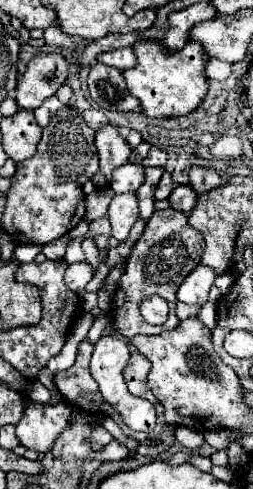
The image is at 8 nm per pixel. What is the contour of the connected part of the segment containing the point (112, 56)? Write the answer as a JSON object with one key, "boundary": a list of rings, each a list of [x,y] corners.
{"boundary":[[[119,47],[119,49],[113,49],[113,51],[107,51],[107,53],[97,55],[97,61],[125,71],[125,69],[135,67],[137,57],[135,57],[135,53],[133,53],[131,47]]]}

